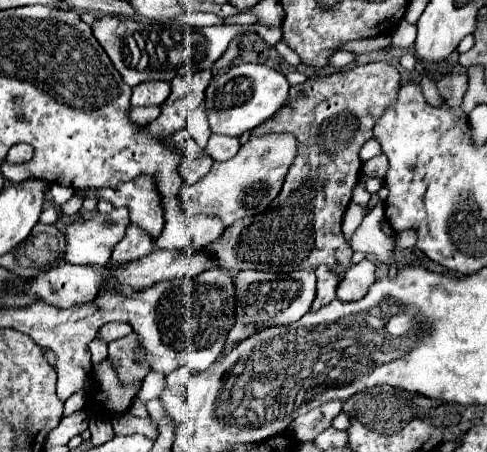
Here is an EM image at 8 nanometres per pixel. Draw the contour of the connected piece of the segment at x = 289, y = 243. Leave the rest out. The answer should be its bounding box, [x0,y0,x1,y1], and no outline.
[206,61,400,275]

